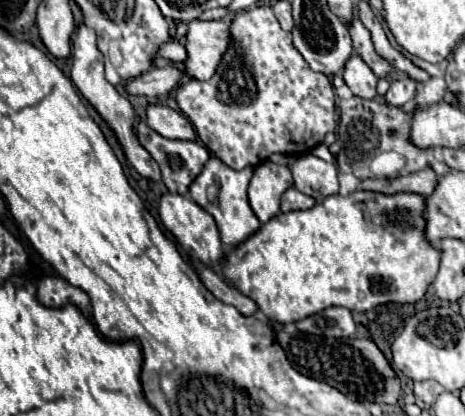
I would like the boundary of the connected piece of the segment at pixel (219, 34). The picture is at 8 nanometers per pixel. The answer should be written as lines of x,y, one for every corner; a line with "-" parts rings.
193,20
189,22
187,40
189,58
185,62
185,72
197,80
211,80
223,58
223,50
231,44
229,22

